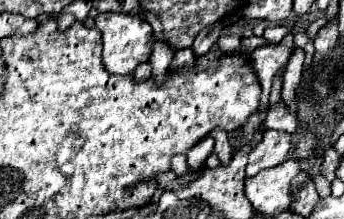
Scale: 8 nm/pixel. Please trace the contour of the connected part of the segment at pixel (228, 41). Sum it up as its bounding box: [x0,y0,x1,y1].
[217,35,241,53]

